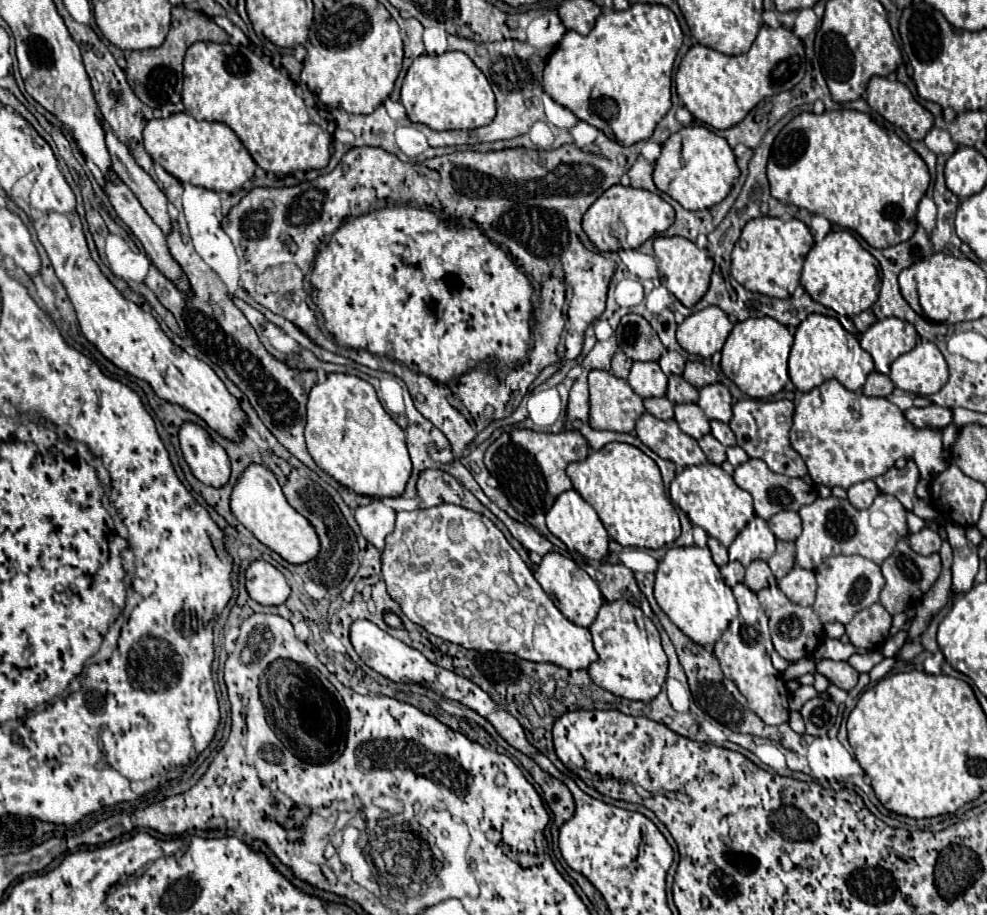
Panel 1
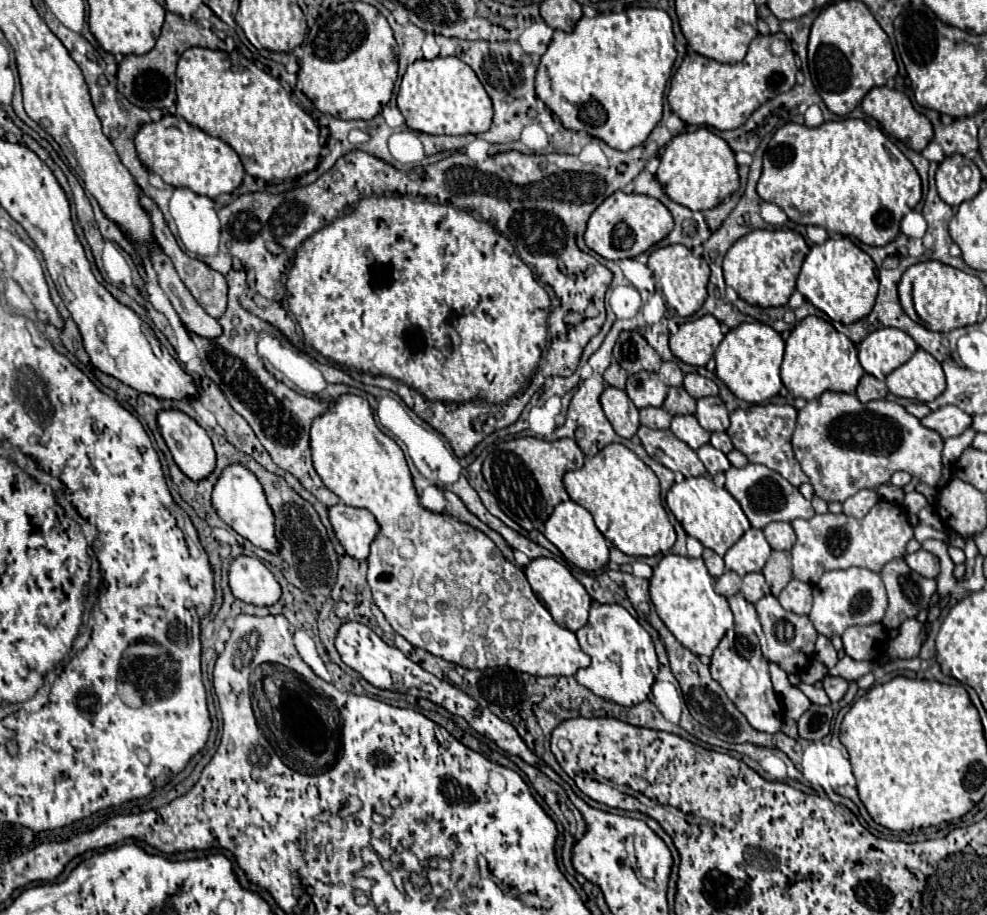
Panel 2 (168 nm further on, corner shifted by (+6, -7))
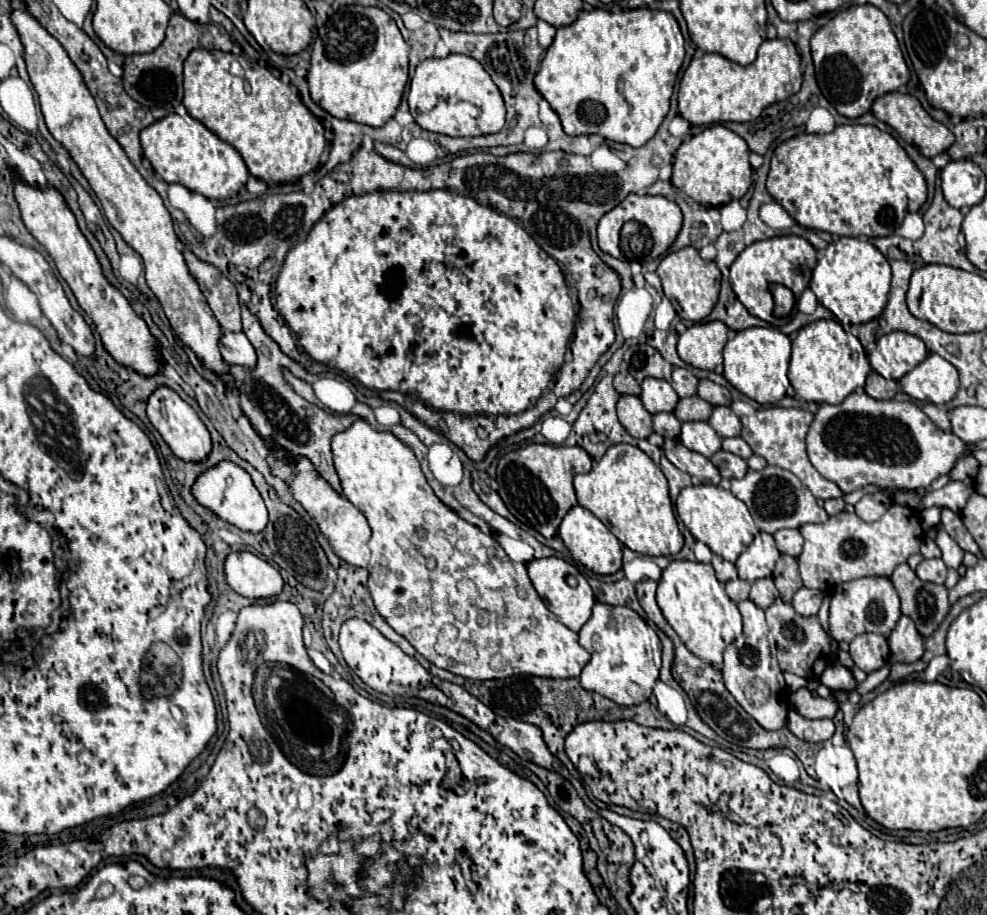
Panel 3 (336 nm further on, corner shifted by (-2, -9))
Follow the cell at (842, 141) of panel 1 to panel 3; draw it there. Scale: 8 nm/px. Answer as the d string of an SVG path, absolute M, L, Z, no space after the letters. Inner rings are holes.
M837 126L829 134L799 134L781 142L771 156L767 192L777 200L801 226L825 230L835 236L879 238L893 234L909 212L919 212L927 200L927 184L909 154L897 140L875 126Z

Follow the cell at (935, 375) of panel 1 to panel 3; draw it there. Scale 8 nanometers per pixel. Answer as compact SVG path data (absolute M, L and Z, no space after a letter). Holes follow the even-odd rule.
M931 352L917 368L907 372L899 384L901 390L915 400L945 404L955 396L959 388L959 376L953 364Z

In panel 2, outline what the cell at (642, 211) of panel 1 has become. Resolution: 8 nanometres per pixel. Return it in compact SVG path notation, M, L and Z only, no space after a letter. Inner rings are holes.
M615 192L611 194L589 218L589 224L587 224L587 232L585 232L585 244L597 252L599 256L603 258L609 258L609 260L623 260L623 258L635 258L643 252L647 252L651 246L655 246L657 242L661 242L669 230L673 230L673 216L669 214L669 210L657 200L657 198L651 198L651 196L643 196L643 194L625 194L625 192ZM617 222L625 222L631 232L635 234L633 236L633 242L629 238L627 242L627 250L623 250L621 246L615 246L613 242L613 232L615 232L615 224Z

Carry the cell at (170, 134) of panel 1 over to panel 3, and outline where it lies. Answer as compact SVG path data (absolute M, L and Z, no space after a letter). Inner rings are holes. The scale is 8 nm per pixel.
M173 112L153 122L141 130L141 146L143 156L153 164L153 170L165 182L183 184L185 188L203 194L205 198L231 198L245 186L249 178L249 170L241 154L191 116L179 116Z

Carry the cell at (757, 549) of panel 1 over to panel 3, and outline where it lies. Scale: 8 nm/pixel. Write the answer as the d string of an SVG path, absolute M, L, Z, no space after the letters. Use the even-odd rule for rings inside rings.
M759 532L735 562L739 578L747 582L755 582L759 578L771 576L777 558L779 558L779 550L775 546L773 536L767 532Z

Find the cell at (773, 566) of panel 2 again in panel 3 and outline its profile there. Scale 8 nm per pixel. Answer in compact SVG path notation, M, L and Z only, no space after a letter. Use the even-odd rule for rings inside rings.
M781 554L772 576L783 602L791 602L793 594L803 586L801 578L799 578L799 570L797 570L797 558L793 558L793 556Z

